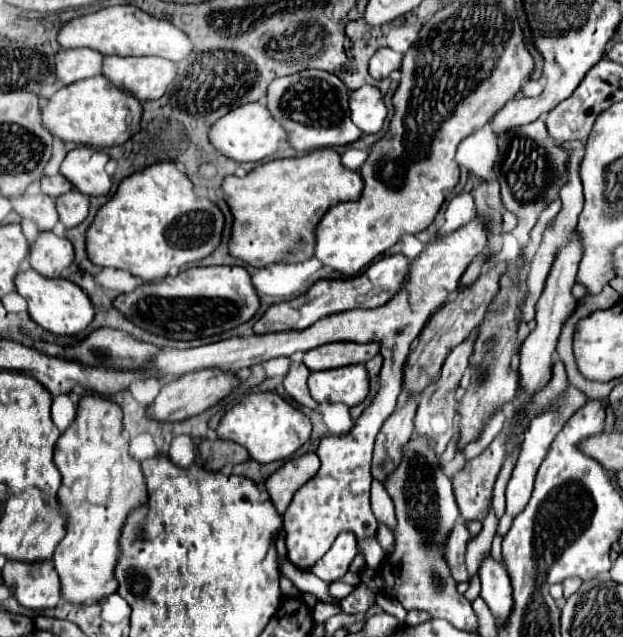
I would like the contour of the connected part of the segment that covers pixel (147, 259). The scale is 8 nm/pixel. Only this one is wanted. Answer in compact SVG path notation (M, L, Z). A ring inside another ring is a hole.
M161 161L151 167L145 167L141 173L133 173L123 179L113 199L109 199L95 215L93 225L87 231L87 255L99 267L125 269L143 281L163 279L183 265L195 263L211 255L223 237L225 217L221 209L207 197L199 197L195 193L195 185L187 173L179 171L175 163Z

